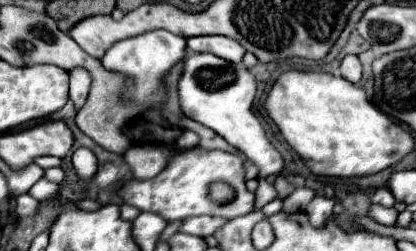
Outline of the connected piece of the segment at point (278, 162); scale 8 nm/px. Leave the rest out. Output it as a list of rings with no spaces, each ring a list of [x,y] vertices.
[[[193,53],[185,59],[177,91],[183,113],[201,125],[207,125],[229,145],[239,149],[259,169],[259,179],[265,179],[267,175],[279,175],[283,171],[281,153],[267,141],[263,119],[253,113],[255,77],[247,71],[247,67],[235,67],[213,53]]]

